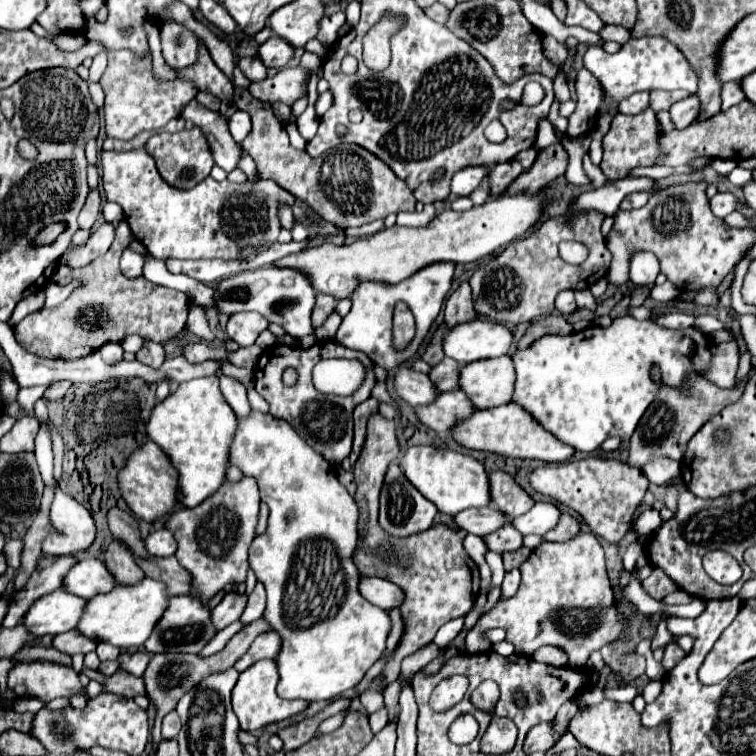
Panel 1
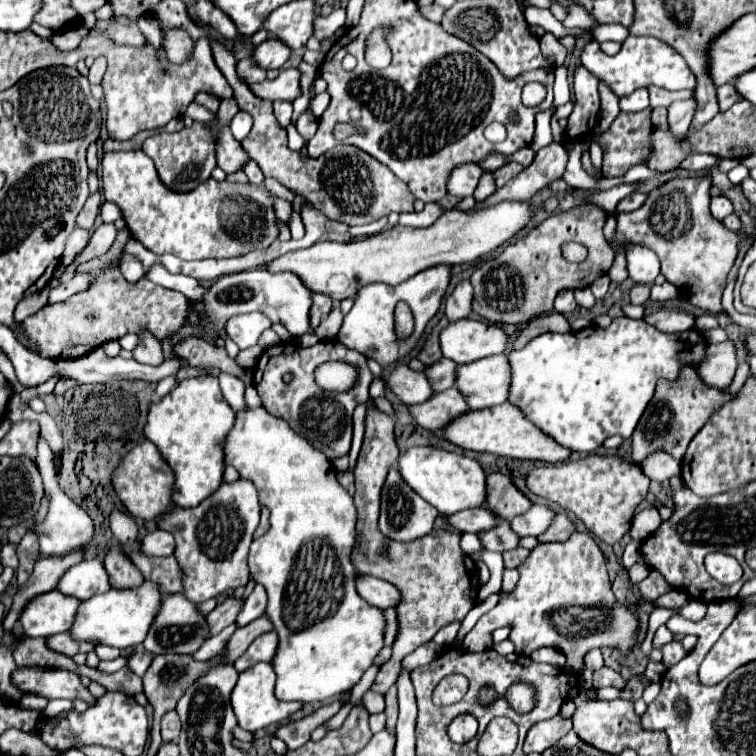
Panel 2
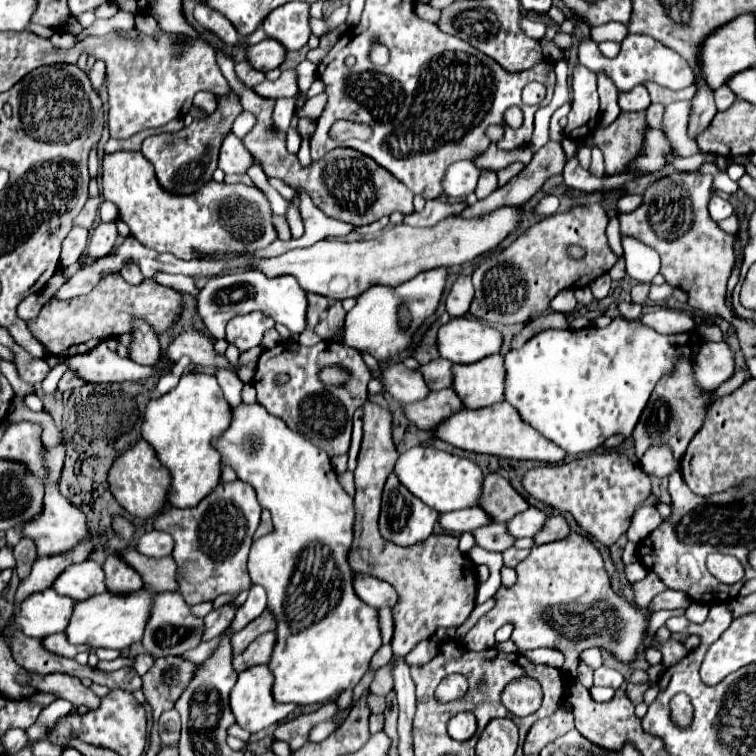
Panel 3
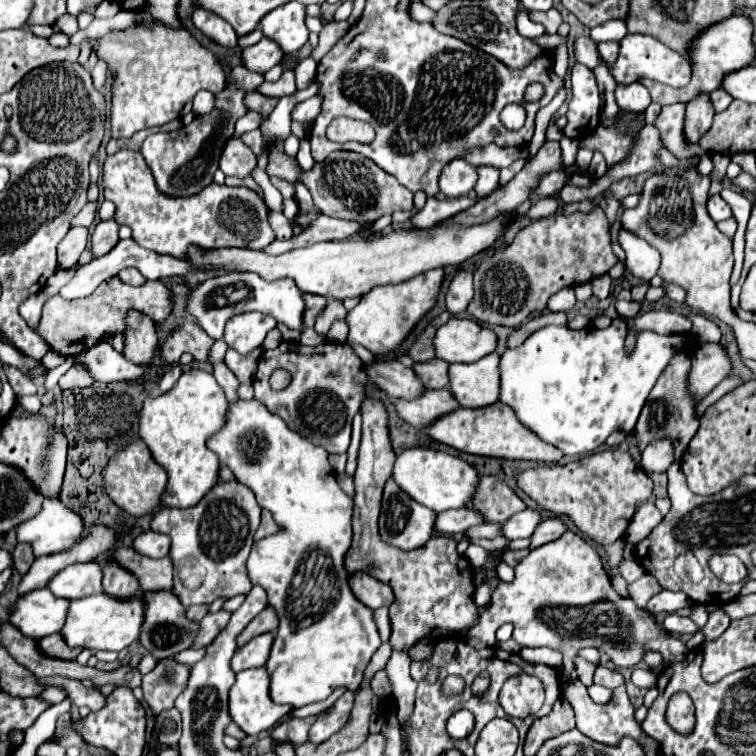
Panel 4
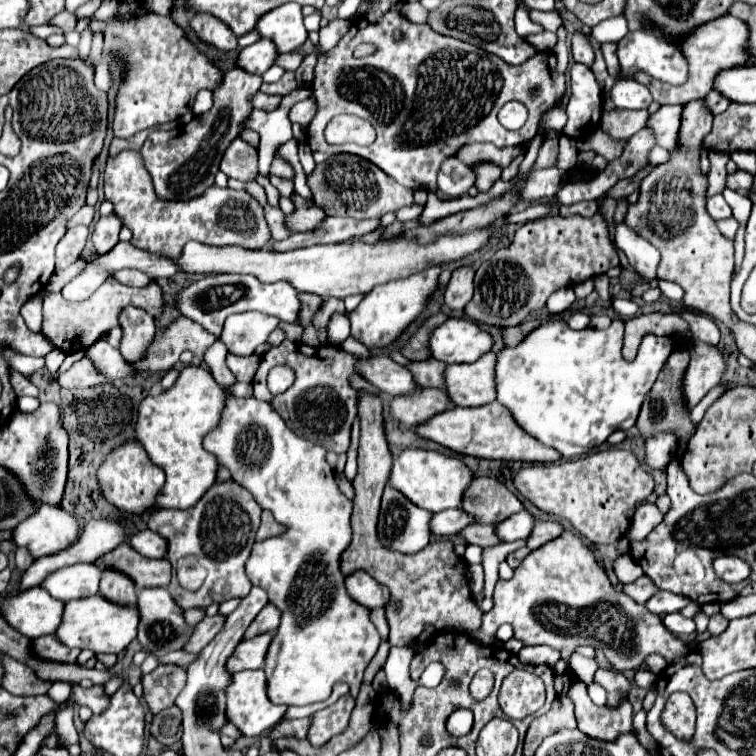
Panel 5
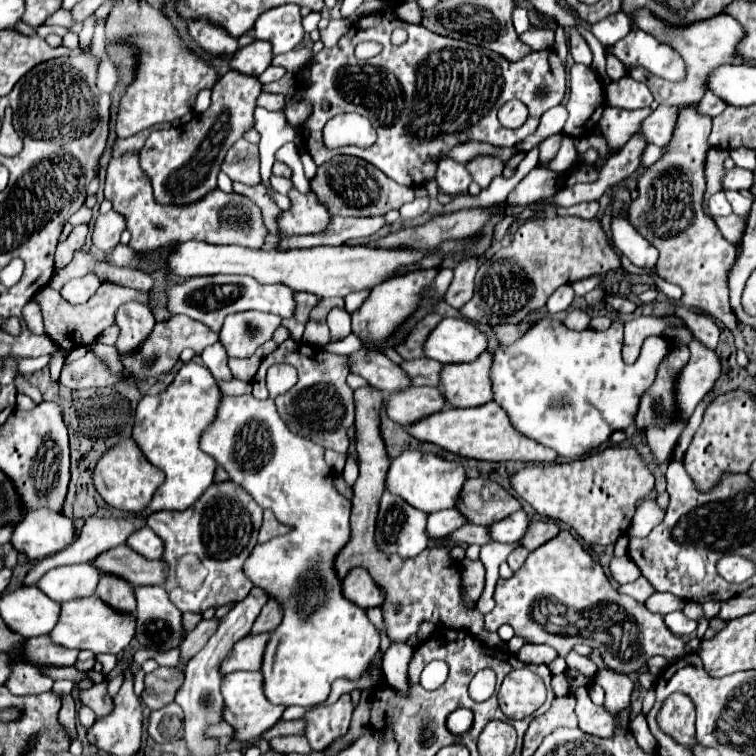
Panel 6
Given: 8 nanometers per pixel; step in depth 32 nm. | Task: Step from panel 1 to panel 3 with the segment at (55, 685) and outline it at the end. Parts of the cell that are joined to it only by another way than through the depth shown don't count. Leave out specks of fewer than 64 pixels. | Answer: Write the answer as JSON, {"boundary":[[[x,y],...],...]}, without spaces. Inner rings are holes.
{"boundary":[[[30,674],[30,676],[18,676],[20,682],[28,682],[34,688],[38,688],[40,692],[54,692],[60,698],[70,700],[74,706],[88,706],[90,710],[98,708],[102,698],[96,696],[90,688],[86,688],[80,680],[74,680],[74,676],[62,676],[62,674],[50,674],[50,676],[38,676],[38,674]]]}

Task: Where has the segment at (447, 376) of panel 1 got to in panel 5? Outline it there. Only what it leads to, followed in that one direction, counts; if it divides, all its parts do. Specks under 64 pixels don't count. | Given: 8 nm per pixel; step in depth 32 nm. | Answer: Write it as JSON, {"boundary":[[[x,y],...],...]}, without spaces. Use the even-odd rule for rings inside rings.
{"boundary":[[[420,360],[420,362],[408,362],[406,368],[412,372],[412,378],[418,386],[424,388],[442,388],[444,380],[442,380],[442,372],[446,368],[446,364],[442,364],[440,360]]]}

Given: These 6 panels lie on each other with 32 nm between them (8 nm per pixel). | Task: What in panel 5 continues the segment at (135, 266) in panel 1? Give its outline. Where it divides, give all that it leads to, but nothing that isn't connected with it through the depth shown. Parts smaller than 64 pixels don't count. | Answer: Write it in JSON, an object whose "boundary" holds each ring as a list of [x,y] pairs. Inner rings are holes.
{"boundary":[[[116,270],[112,274],[112,278],[116,278],[120,284],[126,284],[126,286],[138,286],[138,288],[146,288],[146,284],[152,284],[152,278],[146,276],[144,272],[140,270]]]}

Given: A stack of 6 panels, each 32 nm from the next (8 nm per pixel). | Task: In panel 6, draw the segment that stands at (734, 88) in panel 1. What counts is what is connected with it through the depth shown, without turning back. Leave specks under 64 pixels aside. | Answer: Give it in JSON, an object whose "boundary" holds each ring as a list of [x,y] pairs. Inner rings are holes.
{"boundary":[[[706,92],[704,98],[698,102],[698,110],[700,110],[702,114],[710,116],[710,118],[718,116],[724,108],[726,108],[726,104],[722,104],[722,102],[712,94],[712,92]]]}

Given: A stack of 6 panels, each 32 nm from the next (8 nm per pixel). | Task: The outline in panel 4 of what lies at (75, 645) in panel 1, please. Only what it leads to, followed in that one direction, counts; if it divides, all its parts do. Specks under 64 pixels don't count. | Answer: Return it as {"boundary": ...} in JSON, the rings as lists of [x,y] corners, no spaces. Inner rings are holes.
{"boundary":[[[58,634],[40,638],[38,650],[50,658],[60,658],[60,660],[76,660],[76,656],[82,652],[82,648],[66,648],[66,644],[62,644],[62,636]]]}

